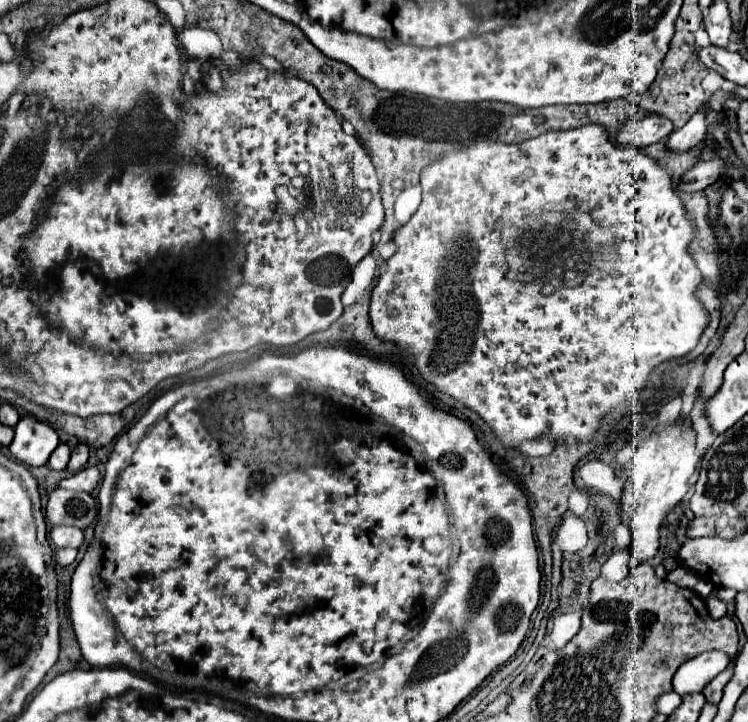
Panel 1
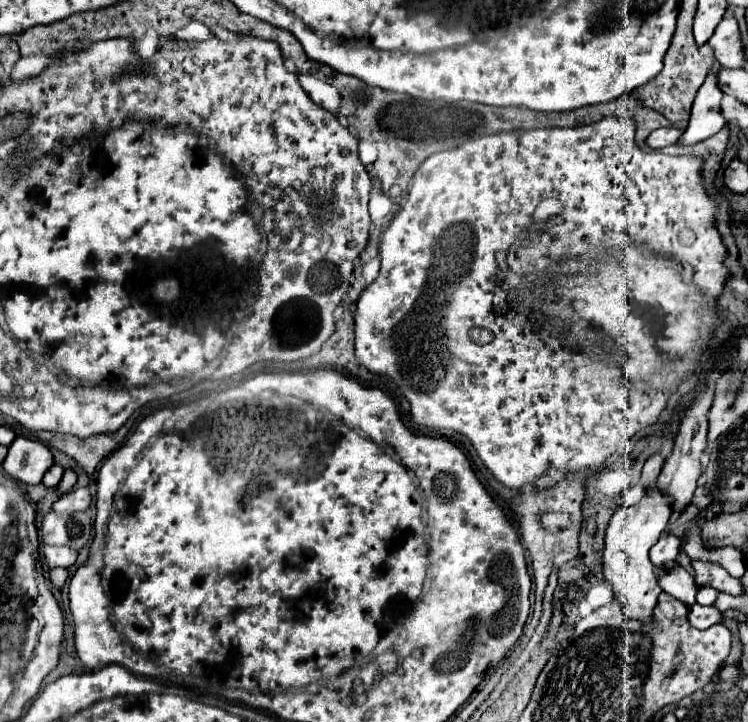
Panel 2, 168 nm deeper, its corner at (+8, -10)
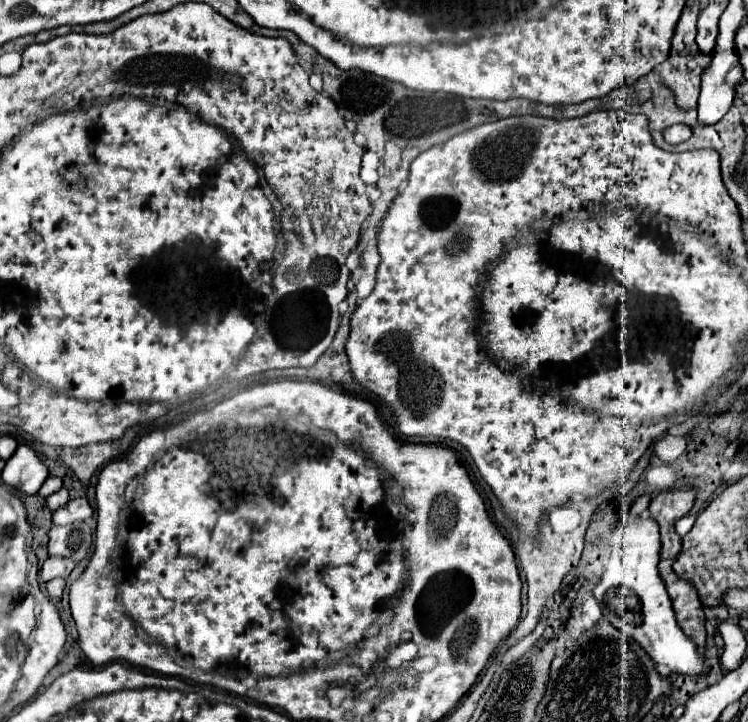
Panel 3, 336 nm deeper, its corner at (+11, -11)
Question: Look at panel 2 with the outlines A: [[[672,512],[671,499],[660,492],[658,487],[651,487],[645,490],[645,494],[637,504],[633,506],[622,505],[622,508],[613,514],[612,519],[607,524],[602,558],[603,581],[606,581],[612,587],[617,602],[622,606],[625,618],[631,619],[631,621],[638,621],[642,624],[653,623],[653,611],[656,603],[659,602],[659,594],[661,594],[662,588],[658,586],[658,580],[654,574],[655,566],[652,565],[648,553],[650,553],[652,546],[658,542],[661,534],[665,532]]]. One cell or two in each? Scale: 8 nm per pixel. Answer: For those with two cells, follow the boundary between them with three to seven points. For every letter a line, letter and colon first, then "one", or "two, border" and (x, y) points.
A: one

